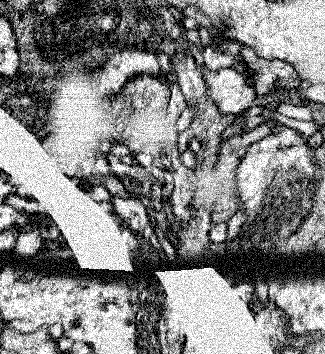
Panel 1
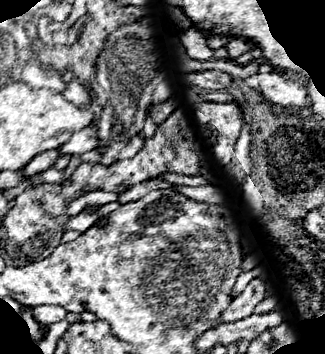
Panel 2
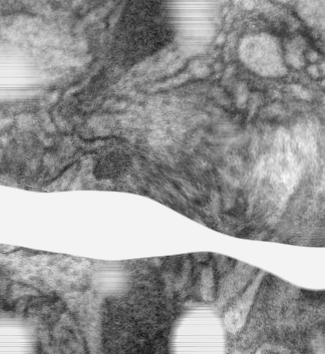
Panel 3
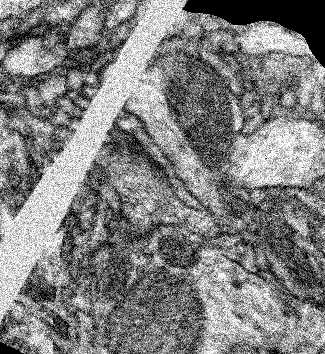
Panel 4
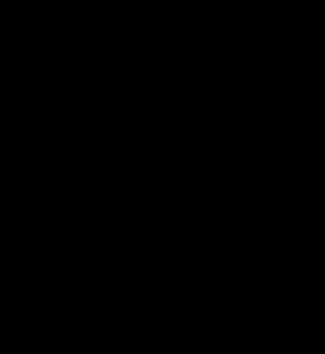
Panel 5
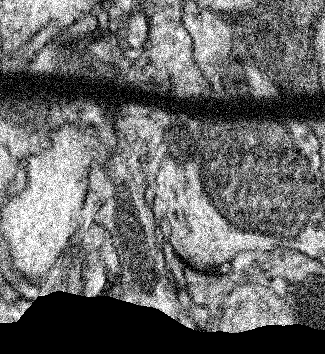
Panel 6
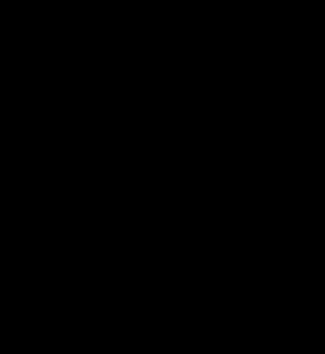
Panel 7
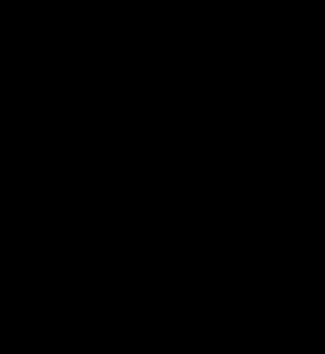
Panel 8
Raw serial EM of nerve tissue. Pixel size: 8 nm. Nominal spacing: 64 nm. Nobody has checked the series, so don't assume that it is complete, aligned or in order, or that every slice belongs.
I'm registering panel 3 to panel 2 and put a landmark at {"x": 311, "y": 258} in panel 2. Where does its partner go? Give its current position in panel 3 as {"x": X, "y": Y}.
{"x": 286, "y": 342}

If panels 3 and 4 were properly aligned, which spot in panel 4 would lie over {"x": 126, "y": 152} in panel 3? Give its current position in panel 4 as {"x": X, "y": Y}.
{"x": 165, "y": 235}

